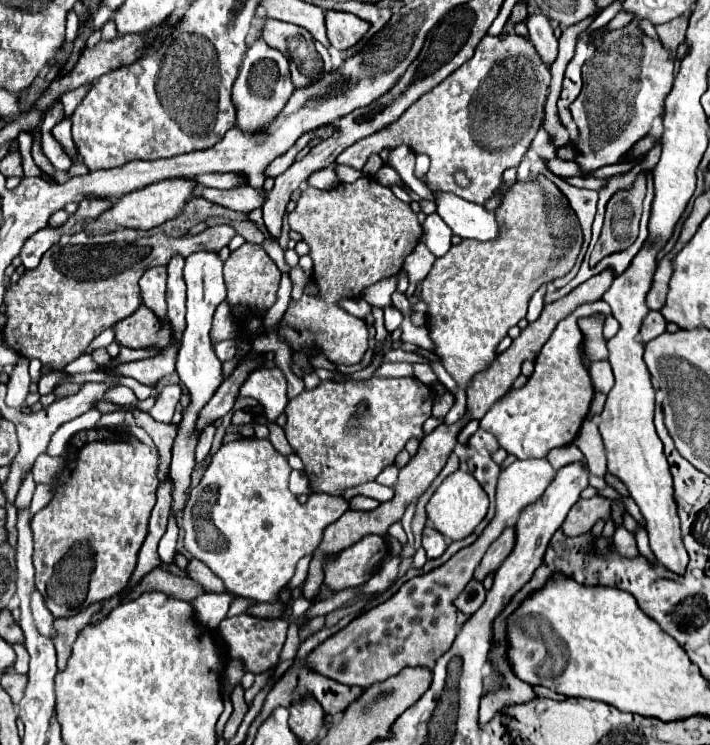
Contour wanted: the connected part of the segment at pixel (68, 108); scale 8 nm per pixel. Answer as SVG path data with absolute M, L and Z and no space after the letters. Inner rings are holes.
M87 84L87 86L81 86L81 88L77 88L77 90L73 90L73 92L67 92L65 94L65 98L61 98L61 102L63 102L63 106L65 106L65 114L67 116L71 116L73 114L73 110L81 104L81 100L85 98L85 94L91 90L91 86Z

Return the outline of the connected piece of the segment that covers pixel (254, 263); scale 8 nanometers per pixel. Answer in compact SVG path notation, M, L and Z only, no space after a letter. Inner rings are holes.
M243 244L235 252L231 252L229 260L225 262L225 284L227 284L227 302L233 304L247 304L251 310L251 316L265 316L265 312L275 302L275 290L281 280L281 272L275 266L275 262L267 256L263 246L259 244Z

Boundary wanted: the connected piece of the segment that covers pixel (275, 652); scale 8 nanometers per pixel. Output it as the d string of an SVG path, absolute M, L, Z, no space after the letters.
M241 614L241 616L235 616L235 618L225 618L219 624L219 630L221 630L221 636L225 638L225 642L229 644L229 656L241 660L243 666L245 666L245 672L261 674L261 672L277 666L281 648L285 644L287 626L289 624L285 620L279 620L279 618L259 620L259 618L253 618L249 614Z

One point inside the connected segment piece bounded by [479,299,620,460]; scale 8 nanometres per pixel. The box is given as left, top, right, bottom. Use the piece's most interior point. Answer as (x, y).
(547, 412)

